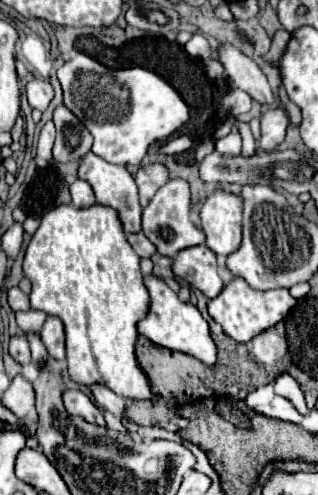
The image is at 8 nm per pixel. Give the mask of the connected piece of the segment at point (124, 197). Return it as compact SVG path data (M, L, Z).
M89 151L89 153L87 153L85 157L81 157L81 161L79 161L77 177L79 177L79 179L85 179L85 181L93 187L99 205L111 207L111 209L115 209L115 211L119 213L119 219L121 219L121 223L123 223L123 231L125 231L125 233L137 233L137 231L141 231L141 205L139 205L137 185L135 185L135 179L131 177L131 173L129 173L125 167L107 163L105 159L101 159L99 155L95 155L95 153Z

